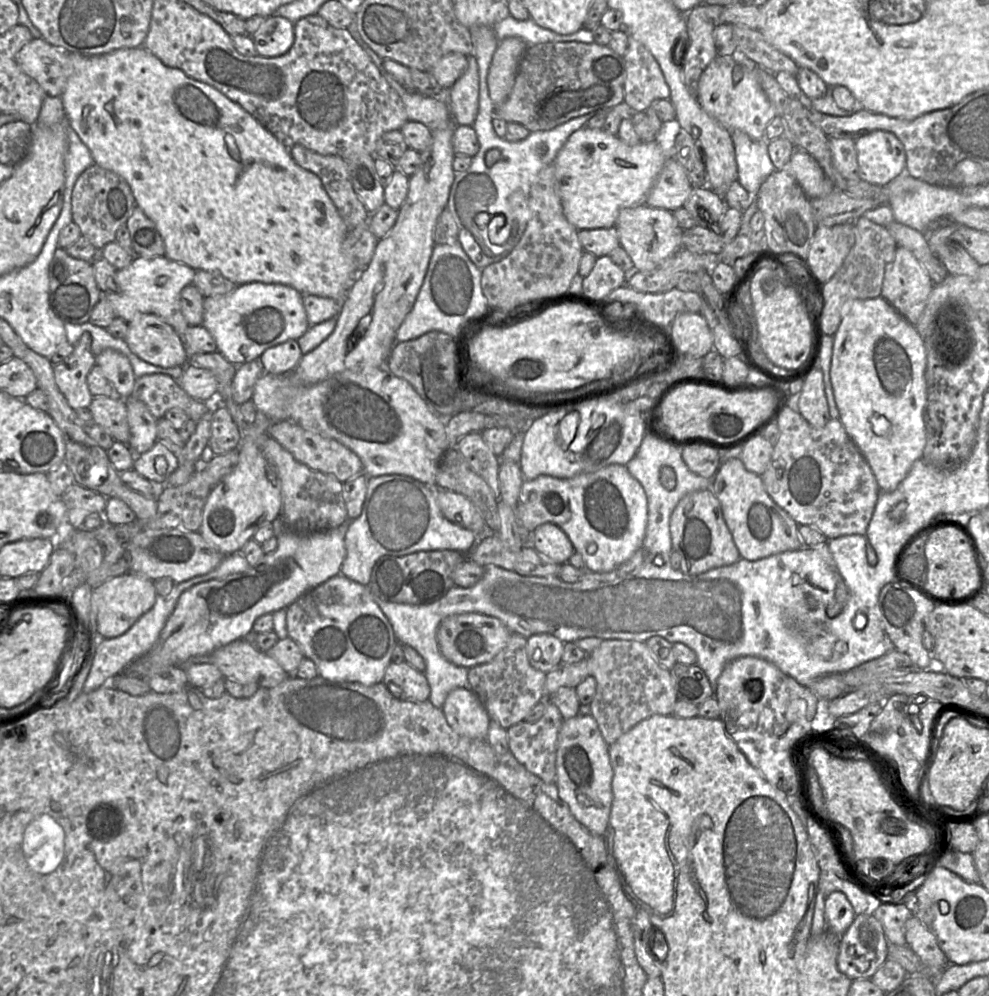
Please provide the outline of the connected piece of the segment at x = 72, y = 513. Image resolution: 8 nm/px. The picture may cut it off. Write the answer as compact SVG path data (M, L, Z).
M77 483L64 492L62 500L66 506L66 520L75 528L81 528L88 515L104 513L107 503L107 497Z

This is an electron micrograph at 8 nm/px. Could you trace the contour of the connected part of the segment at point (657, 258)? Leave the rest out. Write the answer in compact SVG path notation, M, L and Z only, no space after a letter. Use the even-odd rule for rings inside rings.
M641 204L624 208L620 211L615 227L620 246L630 256L634 270L650 271L682 247L683 229L679 226L673 213L661 208Z

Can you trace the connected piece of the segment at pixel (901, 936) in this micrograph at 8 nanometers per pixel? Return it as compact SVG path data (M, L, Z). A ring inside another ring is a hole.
M880 903L872 915L881 923L889 944L907 945L905 923L912 916L911 905Z

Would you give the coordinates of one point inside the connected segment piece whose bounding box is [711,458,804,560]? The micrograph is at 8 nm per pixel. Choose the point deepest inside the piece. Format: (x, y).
(759, 527)

